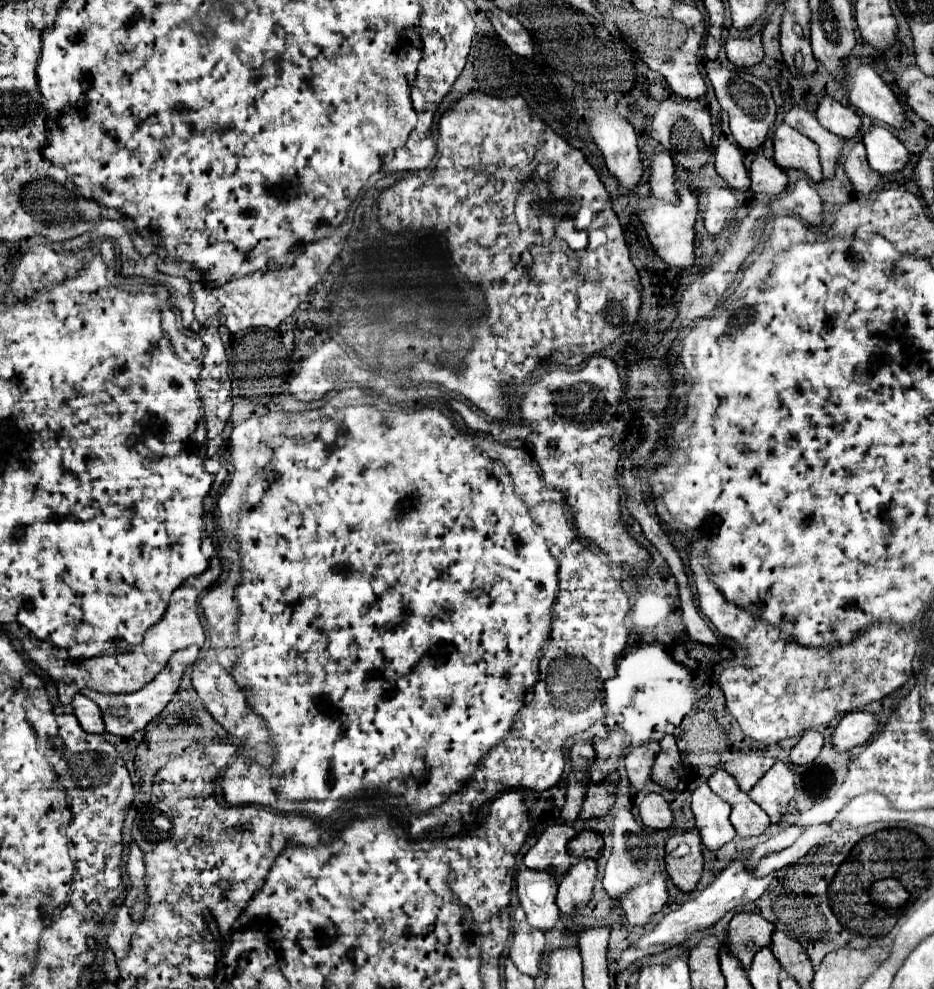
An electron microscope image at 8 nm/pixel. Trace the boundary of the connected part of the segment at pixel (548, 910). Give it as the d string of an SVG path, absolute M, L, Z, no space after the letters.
M522 867L516 881L520 907L526 913L526 921L540 931L554 929L560 919L560 911L556 907L558 881L554 875Z

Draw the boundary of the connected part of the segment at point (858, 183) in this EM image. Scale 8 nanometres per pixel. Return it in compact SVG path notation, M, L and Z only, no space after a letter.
M860 141L850 151L844 169L846 169L846 175L852 181L854 189L862 195L870 195L874 191L874 187L880 183L880 175L876 171L872 171L872 167L868 165L866 149Z

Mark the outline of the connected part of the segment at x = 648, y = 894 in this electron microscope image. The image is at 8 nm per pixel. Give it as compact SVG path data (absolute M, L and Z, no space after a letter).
M656 873L652 881L638 885L624 897L622 909L630 925L642 927L650 923L650 919L666 905L666 901L668 901L668 891L666 891L664 877Z

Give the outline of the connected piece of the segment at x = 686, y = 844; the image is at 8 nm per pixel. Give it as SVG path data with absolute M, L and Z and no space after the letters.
M684 831L666 843L666 871L682 893L696 889L702 877L702 843L698 831Z

